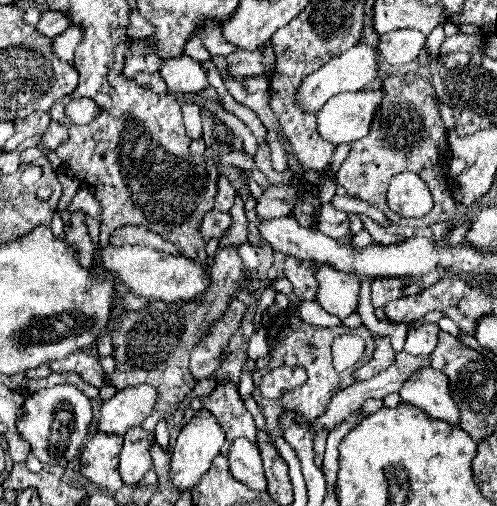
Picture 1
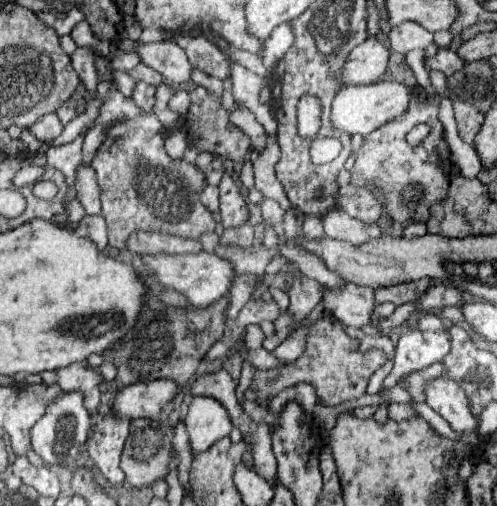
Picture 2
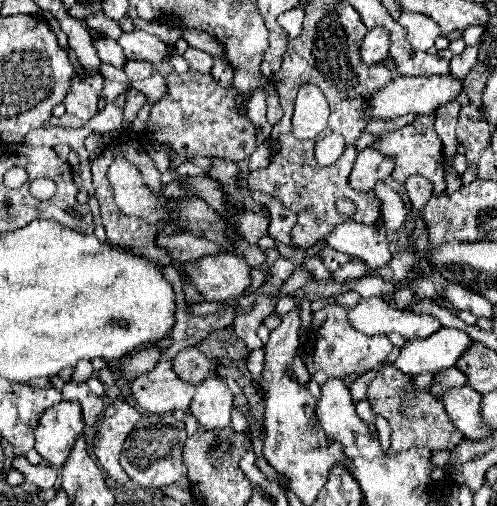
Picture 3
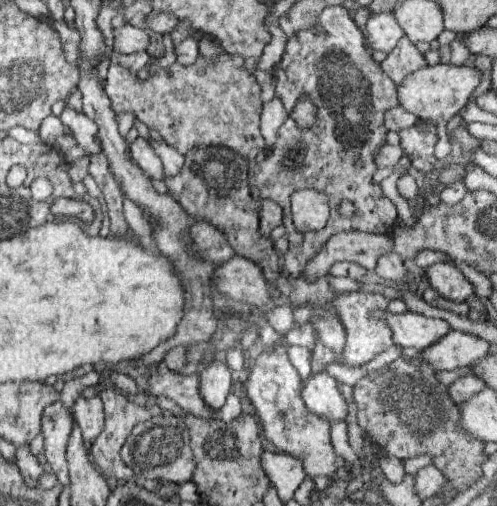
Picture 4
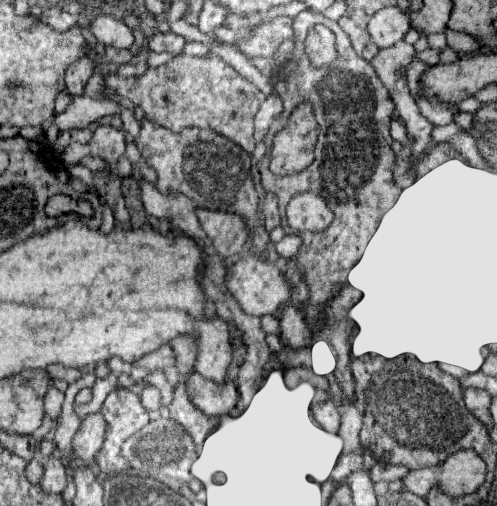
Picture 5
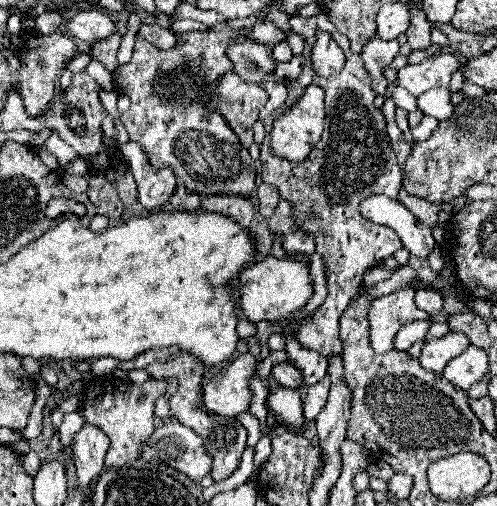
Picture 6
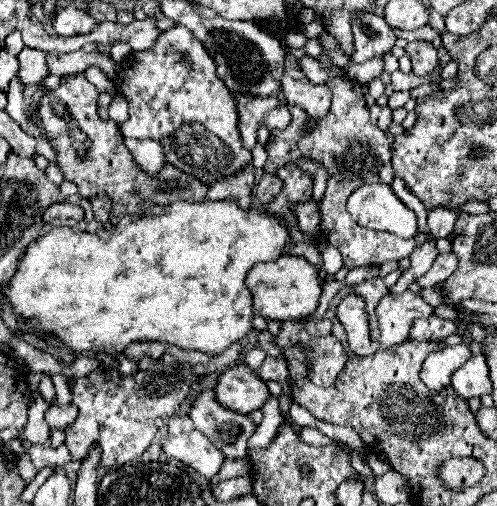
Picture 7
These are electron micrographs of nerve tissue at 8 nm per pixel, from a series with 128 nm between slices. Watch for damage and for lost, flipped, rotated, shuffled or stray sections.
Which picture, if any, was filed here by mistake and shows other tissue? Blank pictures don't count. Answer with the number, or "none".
none

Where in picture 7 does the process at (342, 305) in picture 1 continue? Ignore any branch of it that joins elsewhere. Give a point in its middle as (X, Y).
(437, 371)

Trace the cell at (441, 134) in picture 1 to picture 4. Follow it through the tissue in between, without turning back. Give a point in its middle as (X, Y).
(418, 143)

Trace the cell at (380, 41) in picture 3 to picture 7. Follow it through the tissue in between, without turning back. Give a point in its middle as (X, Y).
(406, 12)

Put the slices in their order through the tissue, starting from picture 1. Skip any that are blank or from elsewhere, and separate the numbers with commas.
1, 2, 3, 4, 5, 6, 7

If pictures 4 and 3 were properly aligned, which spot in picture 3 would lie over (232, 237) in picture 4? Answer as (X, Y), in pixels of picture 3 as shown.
(232, 237)

